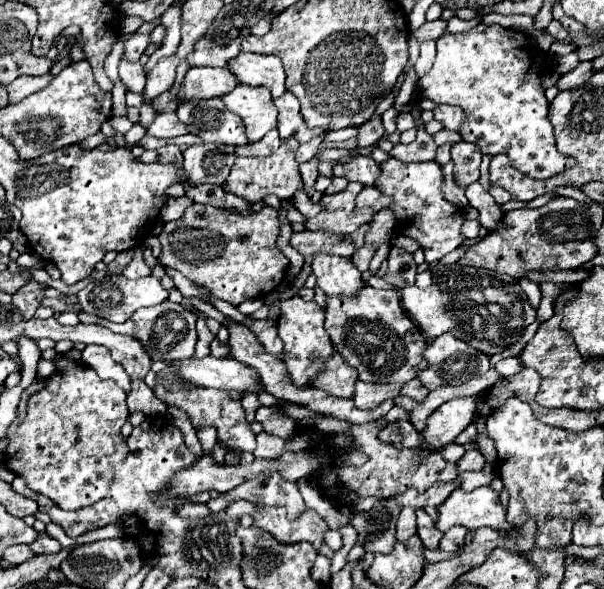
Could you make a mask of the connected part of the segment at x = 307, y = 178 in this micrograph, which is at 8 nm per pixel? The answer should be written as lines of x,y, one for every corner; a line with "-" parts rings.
315,157
312,160
299,165
300,173
304,183
304,189
313,202
318,202
323,196
322,192
317,192
317,190
314,188
314,184
319,176
319,164
319,160
317,157

